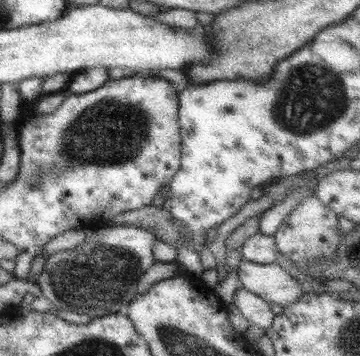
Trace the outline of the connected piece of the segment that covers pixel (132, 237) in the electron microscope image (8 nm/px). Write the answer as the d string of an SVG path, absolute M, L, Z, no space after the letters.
M116 225L107 228L97 228L96 235L70 250L51 254L45 262L44 270L37 280L44 295L58 309L65 311L76 310L80 314L93 317L104 316L118 312L121 305L129 303L137 295L137 282L140 277L157 261L154 259L152 248L159 238L151 230L128 225Z

